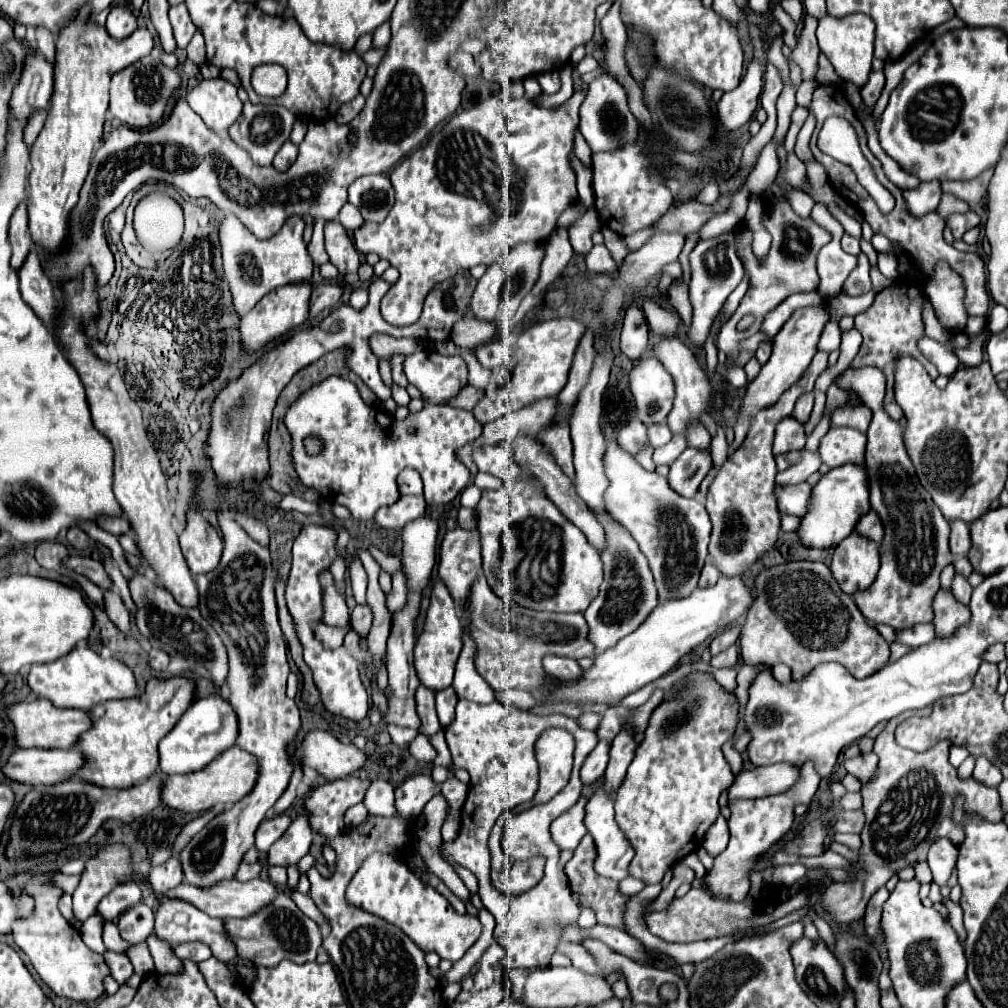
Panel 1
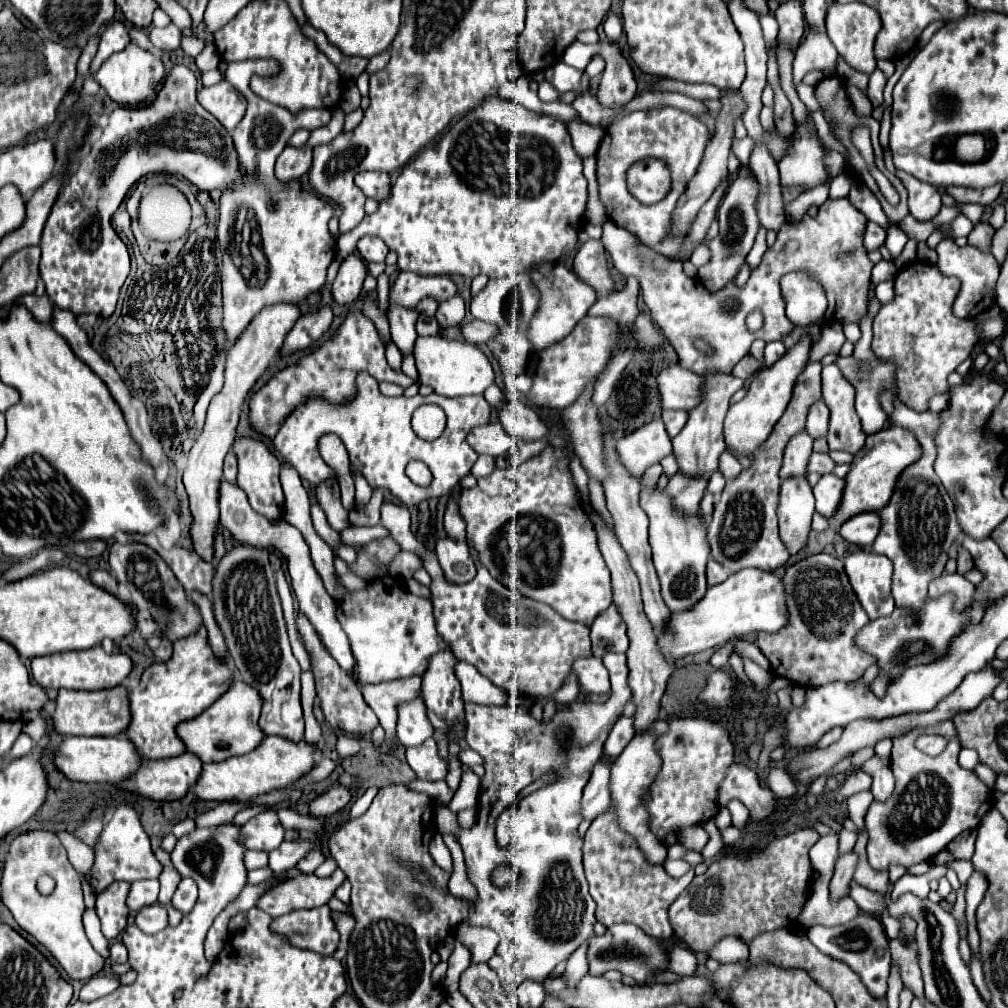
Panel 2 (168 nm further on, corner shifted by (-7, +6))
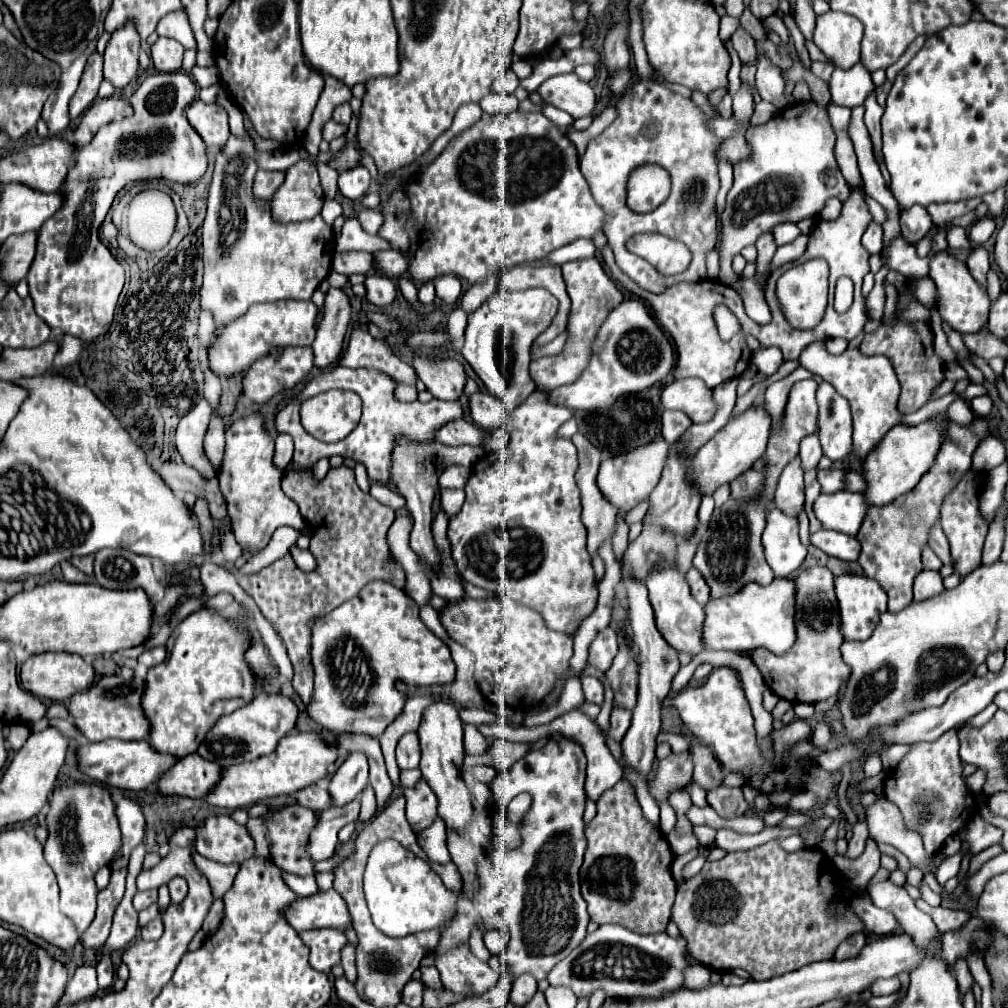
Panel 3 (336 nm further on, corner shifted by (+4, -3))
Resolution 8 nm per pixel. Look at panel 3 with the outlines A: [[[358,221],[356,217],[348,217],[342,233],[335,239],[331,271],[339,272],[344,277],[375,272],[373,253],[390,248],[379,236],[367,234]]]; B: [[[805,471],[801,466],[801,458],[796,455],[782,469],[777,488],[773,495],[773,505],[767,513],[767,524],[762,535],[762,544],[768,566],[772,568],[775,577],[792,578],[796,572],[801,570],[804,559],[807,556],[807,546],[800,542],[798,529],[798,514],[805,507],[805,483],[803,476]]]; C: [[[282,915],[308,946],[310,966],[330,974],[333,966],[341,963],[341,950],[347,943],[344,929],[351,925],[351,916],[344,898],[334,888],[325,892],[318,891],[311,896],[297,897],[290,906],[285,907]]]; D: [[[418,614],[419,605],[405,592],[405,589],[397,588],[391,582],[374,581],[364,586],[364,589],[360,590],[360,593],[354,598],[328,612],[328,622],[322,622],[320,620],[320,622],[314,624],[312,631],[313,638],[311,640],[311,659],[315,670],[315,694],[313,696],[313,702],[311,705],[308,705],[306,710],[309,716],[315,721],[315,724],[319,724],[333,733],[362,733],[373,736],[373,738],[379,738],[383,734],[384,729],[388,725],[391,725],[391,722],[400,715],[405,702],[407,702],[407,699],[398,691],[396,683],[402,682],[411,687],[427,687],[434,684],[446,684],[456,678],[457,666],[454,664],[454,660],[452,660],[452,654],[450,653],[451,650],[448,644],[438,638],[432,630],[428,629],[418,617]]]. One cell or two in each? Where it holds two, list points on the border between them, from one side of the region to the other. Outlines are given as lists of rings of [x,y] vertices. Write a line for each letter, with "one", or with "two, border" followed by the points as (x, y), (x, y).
A: two, border (335, 251), (362, 249), (372, 253)
B: two, border (772, 506), (785, 513), (797, 517)
C: two, border (343, 930), (336, 927), (315, 927), (303, 929), (299, 933)
D: one

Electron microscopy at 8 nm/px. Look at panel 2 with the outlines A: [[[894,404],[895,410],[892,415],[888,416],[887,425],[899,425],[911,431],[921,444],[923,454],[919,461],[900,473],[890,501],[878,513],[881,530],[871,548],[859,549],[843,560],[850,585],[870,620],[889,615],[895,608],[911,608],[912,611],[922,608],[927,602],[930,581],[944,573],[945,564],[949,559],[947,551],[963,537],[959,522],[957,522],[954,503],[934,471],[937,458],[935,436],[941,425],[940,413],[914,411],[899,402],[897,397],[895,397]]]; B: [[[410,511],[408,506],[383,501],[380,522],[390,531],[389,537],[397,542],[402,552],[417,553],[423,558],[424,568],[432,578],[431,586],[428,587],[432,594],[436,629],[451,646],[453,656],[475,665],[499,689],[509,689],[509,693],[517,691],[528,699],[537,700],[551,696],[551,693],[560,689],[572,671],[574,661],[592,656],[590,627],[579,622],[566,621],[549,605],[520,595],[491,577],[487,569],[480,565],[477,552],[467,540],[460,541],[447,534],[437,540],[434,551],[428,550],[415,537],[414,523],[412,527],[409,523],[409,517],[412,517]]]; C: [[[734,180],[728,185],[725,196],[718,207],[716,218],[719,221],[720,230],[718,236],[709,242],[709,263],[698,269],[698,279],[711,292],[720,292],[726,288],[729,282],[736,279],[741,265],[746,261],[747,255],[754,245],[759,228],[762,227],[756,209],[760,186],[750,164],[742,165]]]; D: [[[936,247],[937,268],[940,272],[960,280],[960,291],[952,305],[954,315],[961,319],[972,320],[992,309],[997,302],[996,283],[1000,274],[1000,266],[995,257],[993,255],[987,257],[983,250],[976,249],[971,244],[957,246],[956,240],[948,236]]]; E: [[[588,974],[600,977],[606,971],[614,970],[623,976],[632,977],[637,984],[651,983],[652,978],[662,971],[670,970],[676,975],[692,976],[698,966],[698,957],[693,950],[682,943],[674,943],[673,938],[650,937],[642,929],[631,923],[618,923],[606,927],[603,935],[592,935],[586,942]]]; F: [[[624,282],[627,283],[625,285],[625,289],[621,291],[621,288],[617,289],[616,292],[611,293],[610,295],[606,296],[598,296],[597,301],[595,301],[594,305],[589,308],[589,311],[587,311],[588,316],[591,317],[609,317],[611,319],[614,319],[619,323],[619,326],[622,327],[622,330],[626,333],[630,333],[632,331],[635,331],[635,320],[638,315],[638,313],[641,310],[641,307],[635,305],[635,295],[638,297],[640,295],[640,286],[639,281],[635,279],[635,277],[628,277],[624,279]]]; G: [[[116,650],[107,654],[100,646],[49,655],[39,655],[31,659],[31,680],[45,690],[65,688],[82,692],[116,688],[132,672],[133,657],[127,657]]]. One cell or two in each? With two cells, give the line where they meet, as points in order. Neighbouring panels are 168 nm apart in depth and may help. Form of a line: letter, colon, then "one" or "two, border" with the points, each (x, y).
A: two, border (870, 549), (872, 552), (884, 555), (893, 565), (891, 595), (896, 607)
B: two, border (470, 545), (469, 550), (476, 572), (466, 582), (449, 581), (442, 573), (434, 551)
C: one
D: one
E: two, border (673, 942), (667, 948), (668, 969)
F: one
G: one

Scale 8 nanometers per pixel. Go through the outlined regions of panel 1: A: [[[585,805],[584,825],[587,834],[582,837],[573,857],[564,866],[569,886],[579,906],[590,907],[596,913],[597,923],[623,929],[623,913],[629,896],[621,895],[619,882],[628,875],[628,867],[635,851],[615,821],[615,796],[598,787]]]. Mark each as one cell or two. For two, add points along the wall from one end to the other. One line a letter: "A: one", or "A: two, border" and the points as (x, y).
A: two, border (587, 834), (593, 841), (596, 854), (592, 863), (593, 870), (600, 876), (618, 882)

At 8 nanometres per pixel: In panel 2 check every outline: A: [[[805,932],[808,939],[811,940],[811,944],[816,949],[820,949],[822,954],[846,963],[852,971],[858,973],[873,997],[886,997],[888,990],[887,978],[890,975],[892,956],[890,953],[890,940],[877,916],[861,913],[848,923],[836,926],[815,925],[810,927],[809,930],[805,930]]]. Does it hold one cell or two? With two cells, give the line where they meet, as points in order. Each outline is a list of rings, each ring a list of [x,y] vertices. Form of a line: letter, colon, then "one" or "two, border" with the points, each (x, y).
A: one

